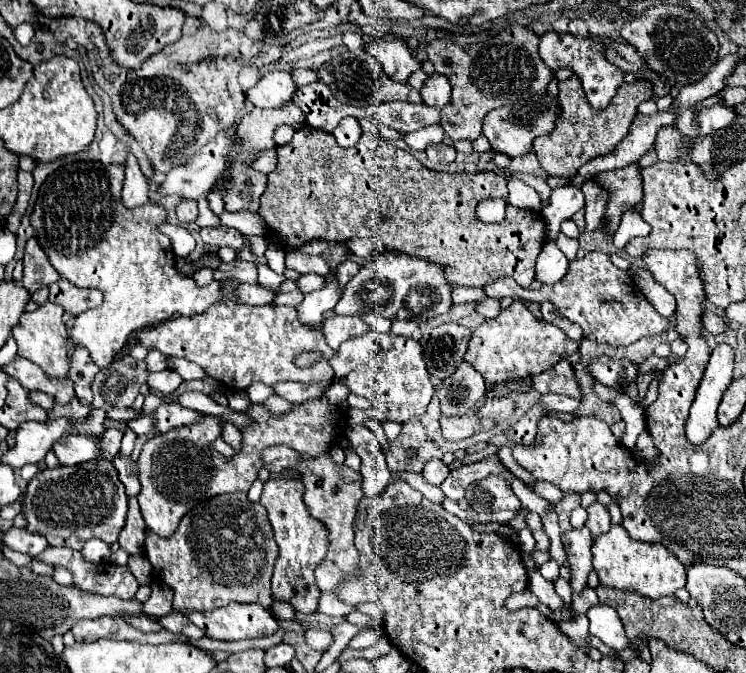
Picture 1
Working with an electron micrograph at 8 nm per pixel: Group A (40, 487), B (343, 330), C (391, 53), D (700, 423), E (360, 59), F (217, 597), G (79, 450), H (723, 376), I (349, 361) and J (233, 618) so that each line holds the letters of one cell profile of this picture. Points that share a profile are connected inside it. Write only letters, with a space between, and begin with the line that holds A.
A
B
C
D H
E
F
G
I
J

